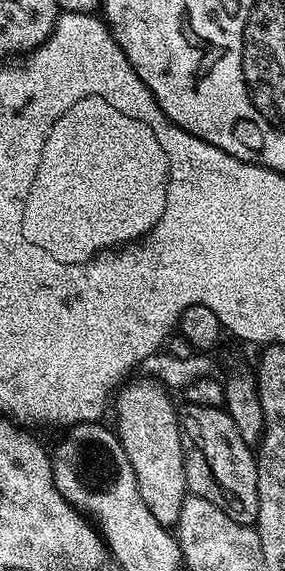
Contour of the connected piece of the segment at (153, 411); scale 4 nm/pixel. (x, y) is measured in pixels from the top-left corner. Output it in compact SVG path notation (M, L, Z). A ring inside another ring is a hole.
M140 376L137 379L137 382L121 385L115 395L114 429L126 452L126 460L130 460L130 468L134 468L138 492L142 492L142 500L146 500L146 508L150 508L158 524L172 528L182 516L184 499L190 494L184 467L181 415L178 410L176 414L173 395L165 387L151 378Z

